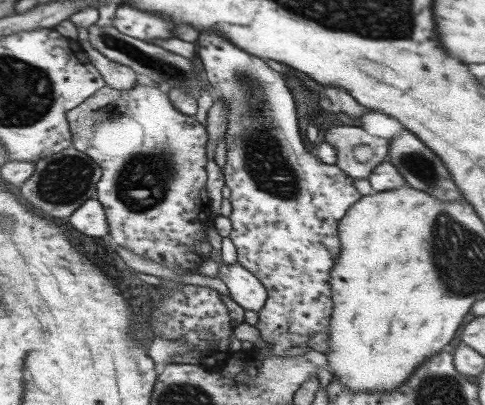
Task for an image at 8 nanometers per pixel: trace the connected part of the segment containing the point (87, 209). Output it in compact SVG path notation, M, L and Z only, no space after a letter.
M99 199L88 200L69 219L72 223L70 227L76 227L78 231L82 231L82 235L105 238L111 233L108 210Z

